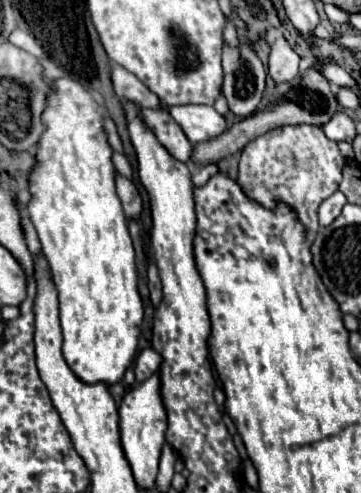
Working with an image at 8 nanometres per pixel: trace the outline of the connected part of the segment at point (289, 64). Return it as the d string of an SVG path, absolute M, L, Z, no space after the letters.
M275 34L271 42L271 54L269 54L269 74L275 82L287 82L293 80L299 72L301 56L295 52L295 48L287 42L283 34Z

